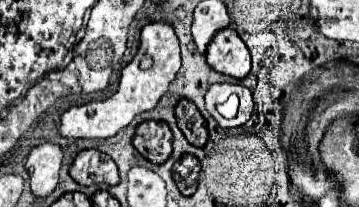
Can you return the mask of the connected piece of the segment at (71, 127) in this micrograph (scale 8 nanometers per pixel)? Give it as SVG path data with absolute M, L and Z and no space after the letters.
M152 22L142 28L140 48L134 60L122 70L120 86L114 94L102 101L91 101L82 106L72 106L60 116L60 136L64 138L110 138L126 128L134 116L152 110L166 94L170 82L180 70L178 38L168 22Z

